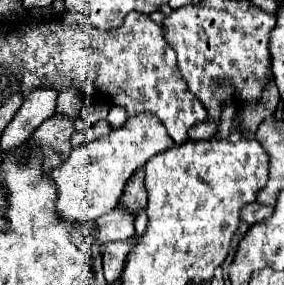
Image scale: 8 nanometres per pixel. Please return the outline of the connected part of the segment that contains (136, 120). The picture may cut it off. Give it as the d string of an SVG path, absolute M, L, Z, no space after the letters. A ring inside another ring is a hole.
M144 112L140 116L128 118L108 136L94 142L84 142L82 146L74 148L68 160L60 168L52 170L52 180L58 188L58 216L72 222L94 222L100 216L108 214L120 204L128 178L154 154L164 152L172 146L172 138L168 136L164 124L160 124L156 116L148 116L148 112Z

